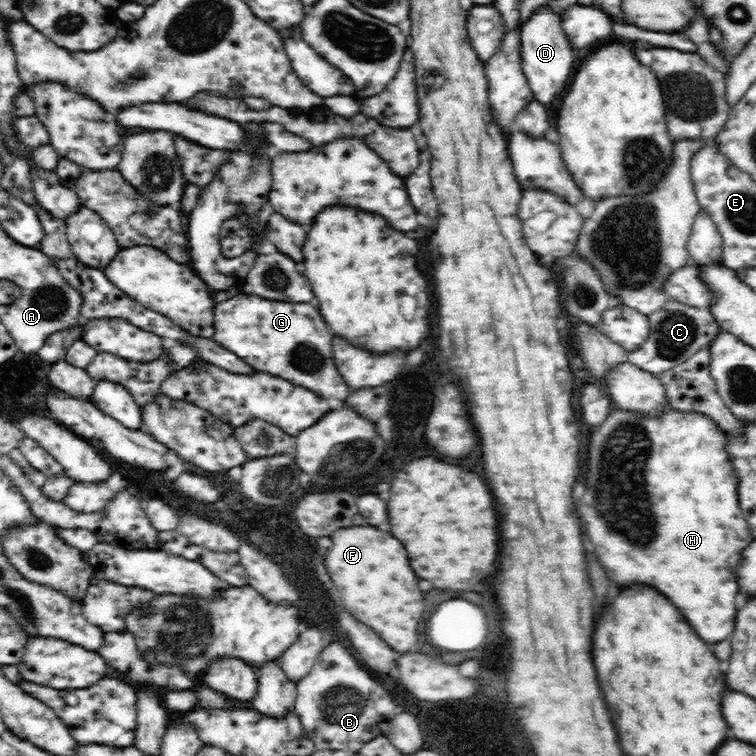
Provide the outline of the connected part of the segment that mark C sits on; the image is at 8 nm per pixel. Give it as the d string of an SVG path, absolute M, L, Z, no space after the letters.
M672 298L663 304L661 310L648 315L647 319L650 326L647 339L634 351L627 351L627 360L653 375L682 364L702 347L708 346L716 336L725 332L708 307L688 306Z

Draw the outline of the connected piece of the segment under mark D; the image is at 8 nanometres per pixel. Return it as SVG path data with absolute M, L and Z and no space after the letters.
M548 6L534 8L532 16L526 18L520 24L518 30L520 30L518 32L519 50L523 73L526 75L533 96L536 96L536 101L548 104L548 102L554 100L554 96L560 96L560 92L564 88L568 88L568 82L571 82L572 66L574 66L574 60L576 60L574 52L572 52L572 44L561 28L559 14Z

